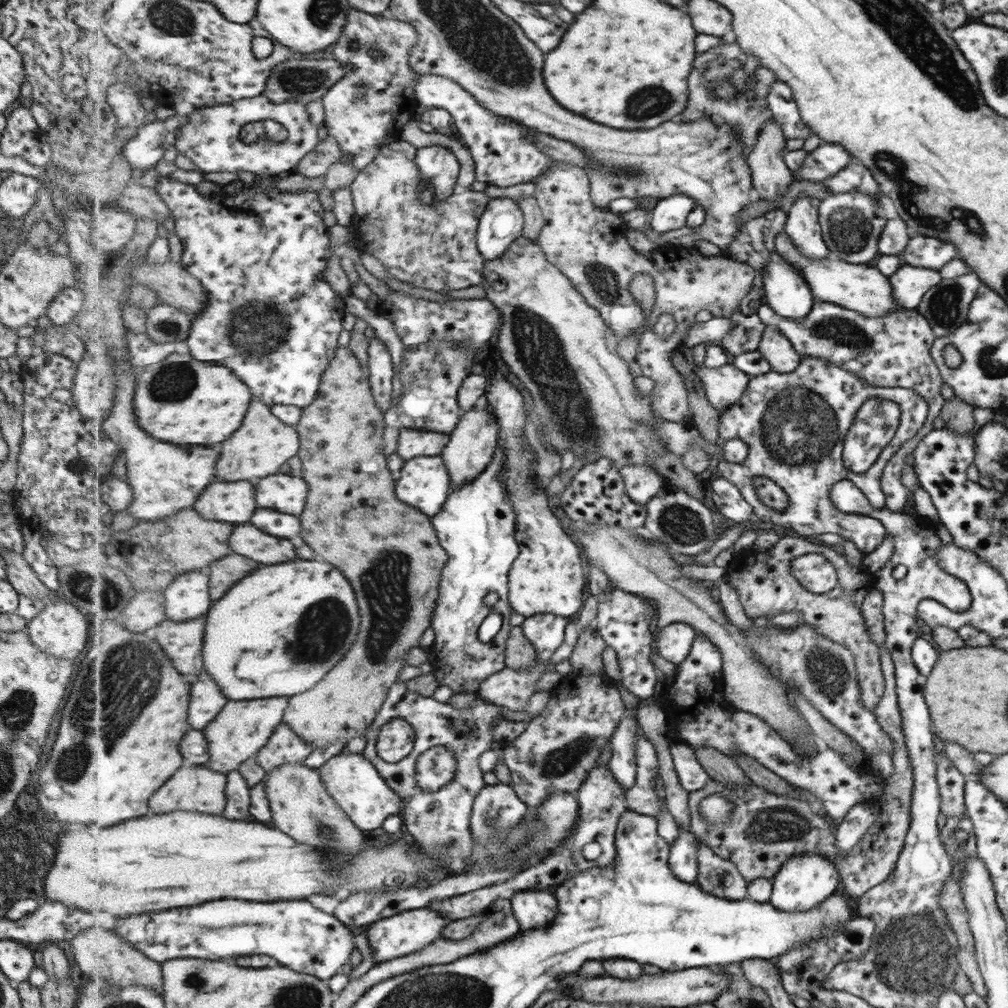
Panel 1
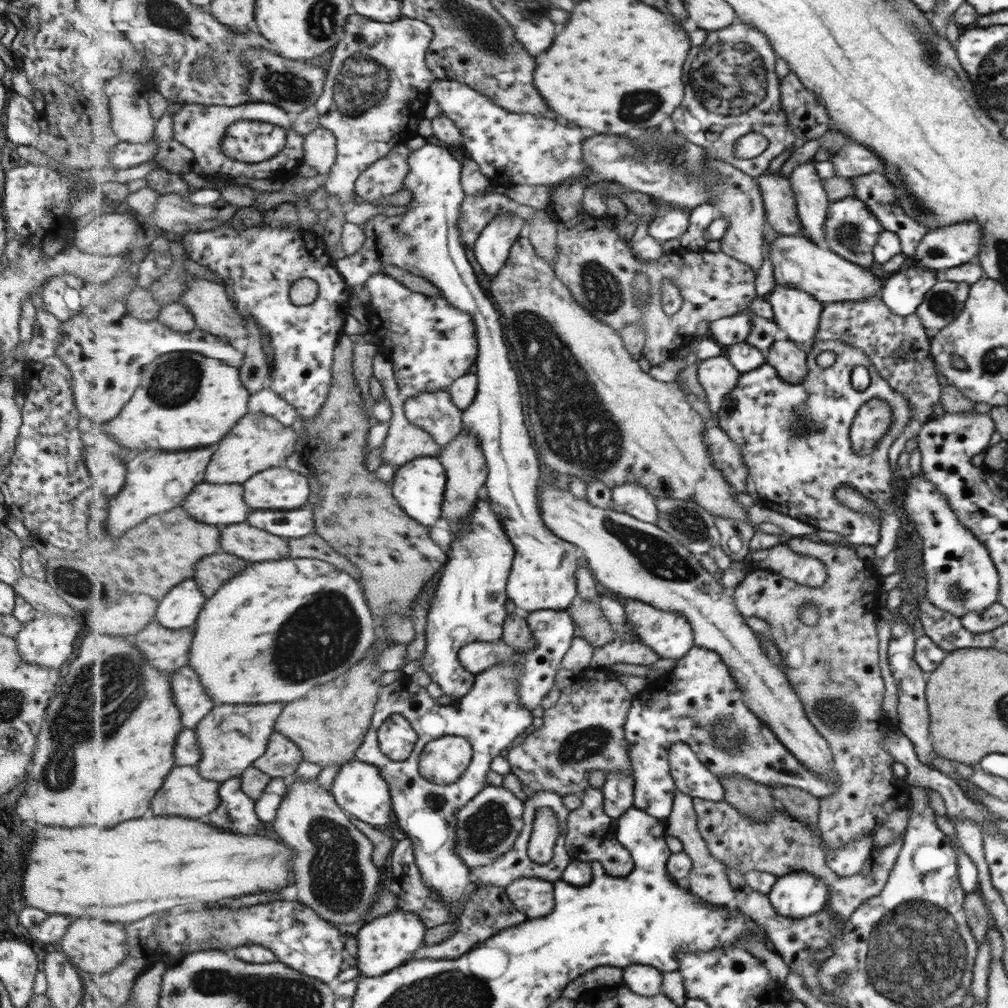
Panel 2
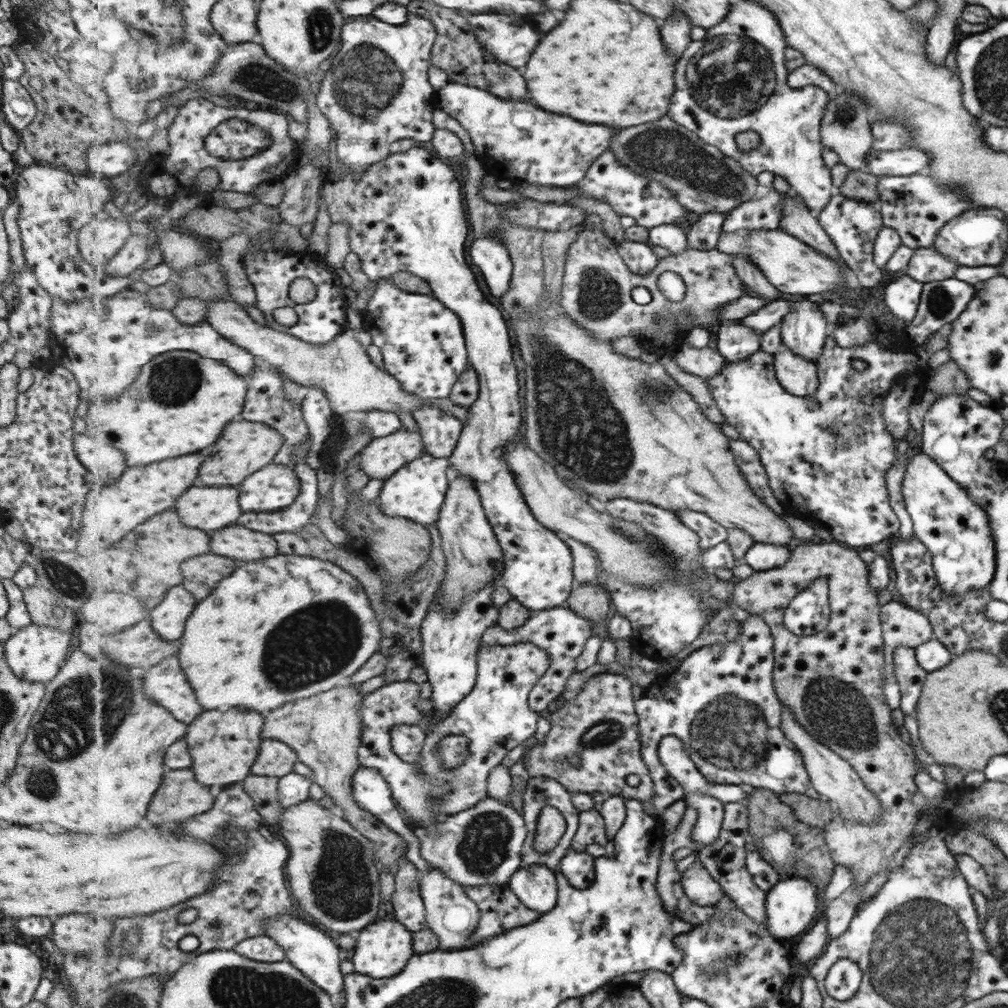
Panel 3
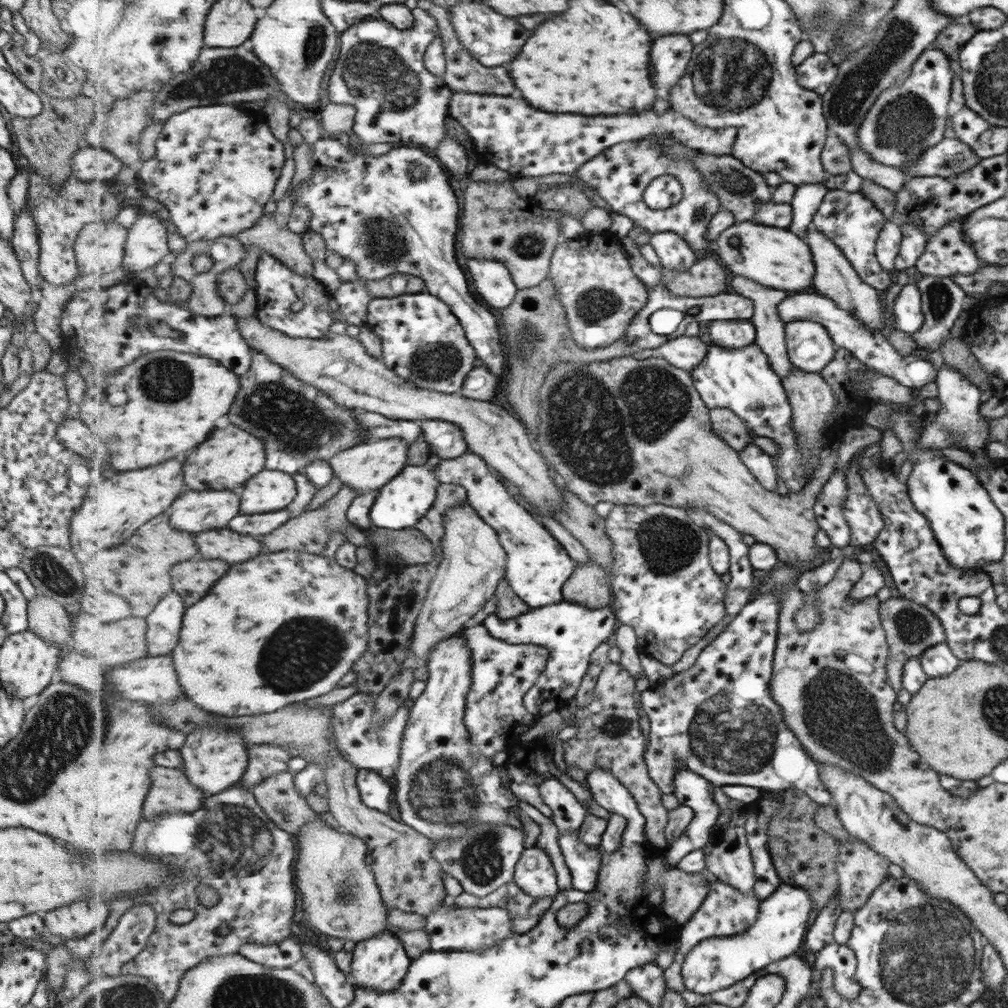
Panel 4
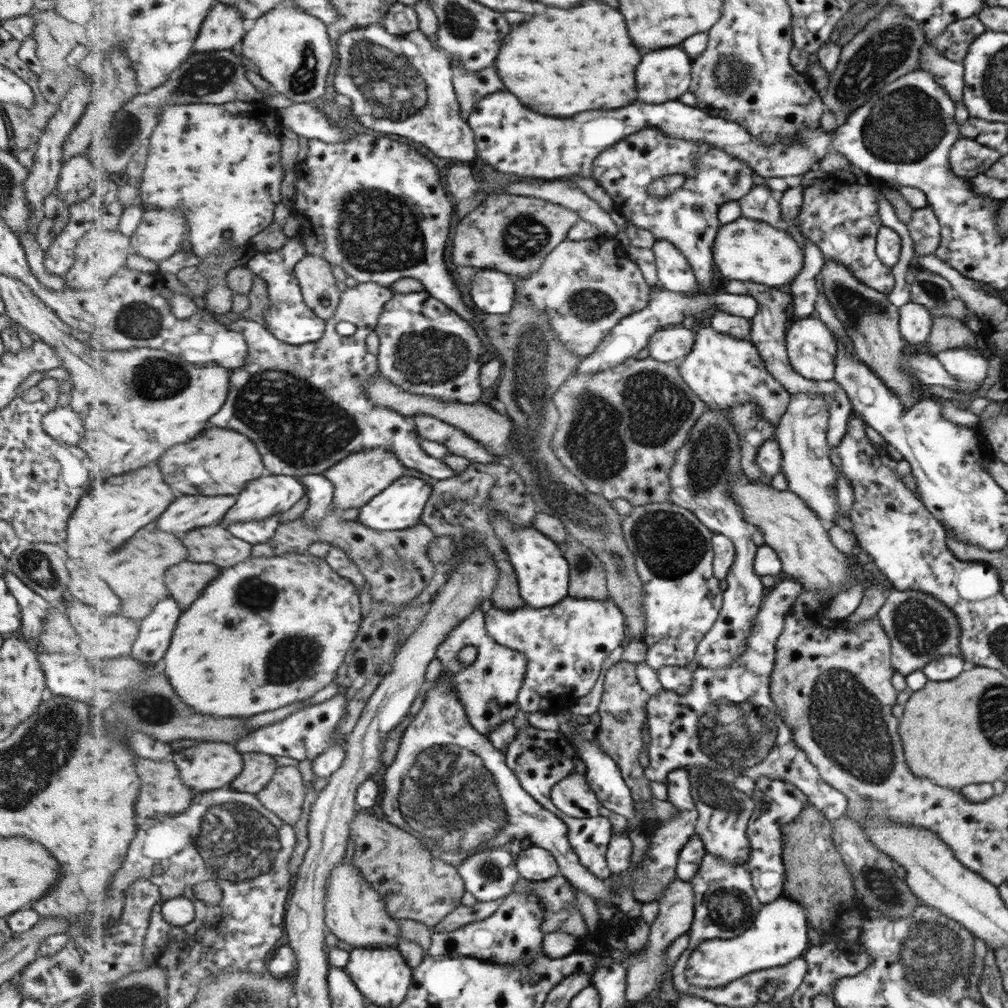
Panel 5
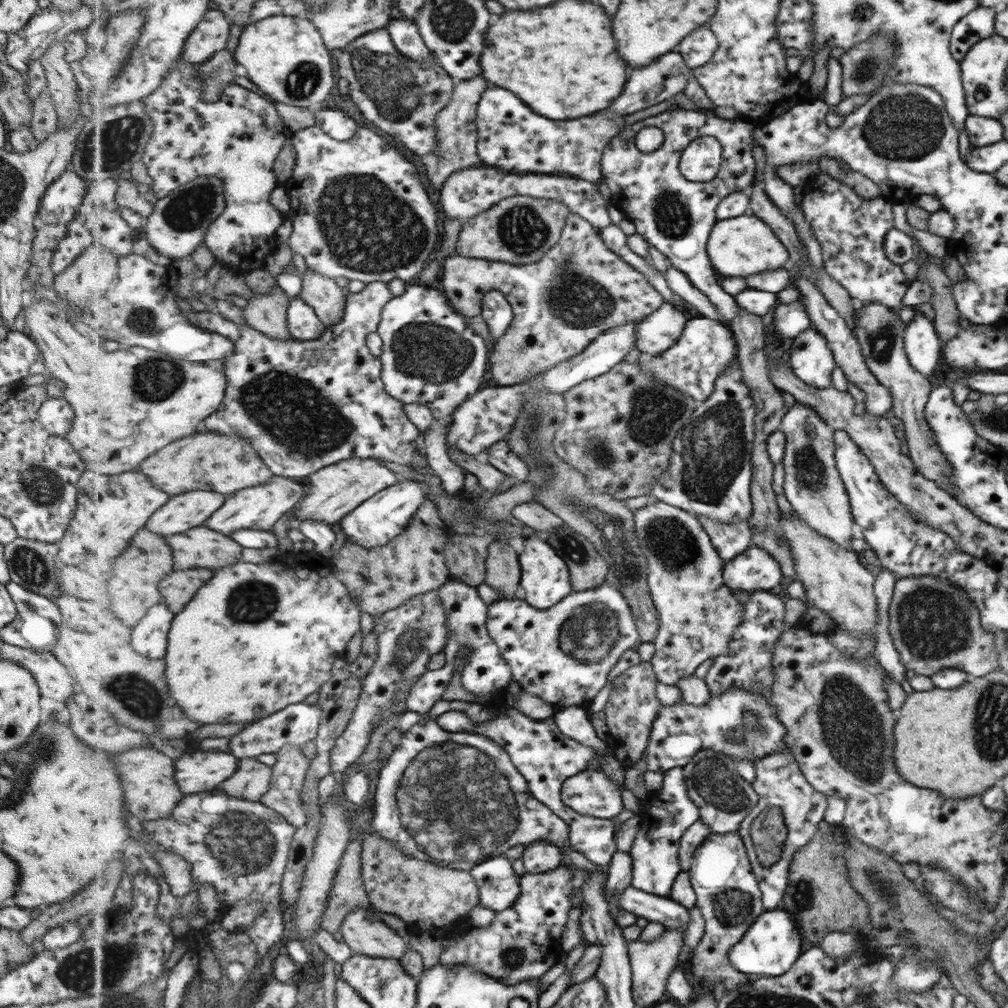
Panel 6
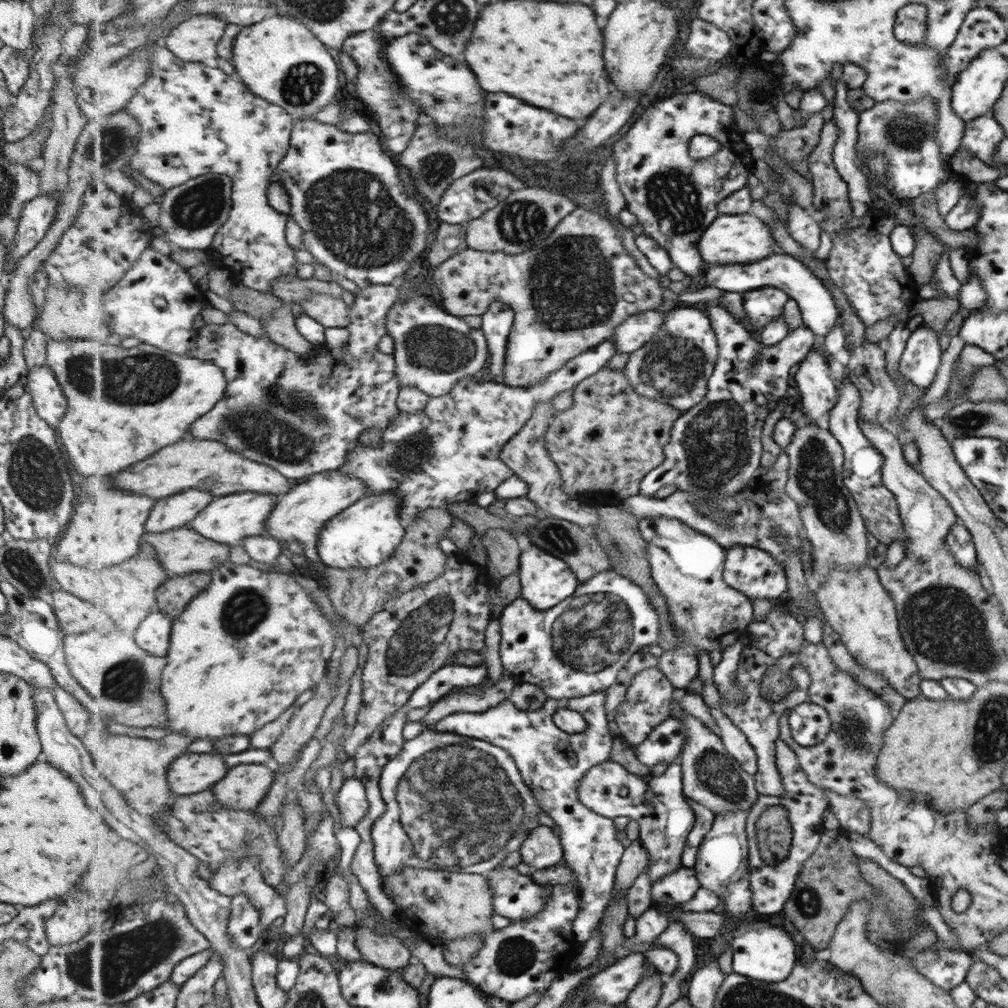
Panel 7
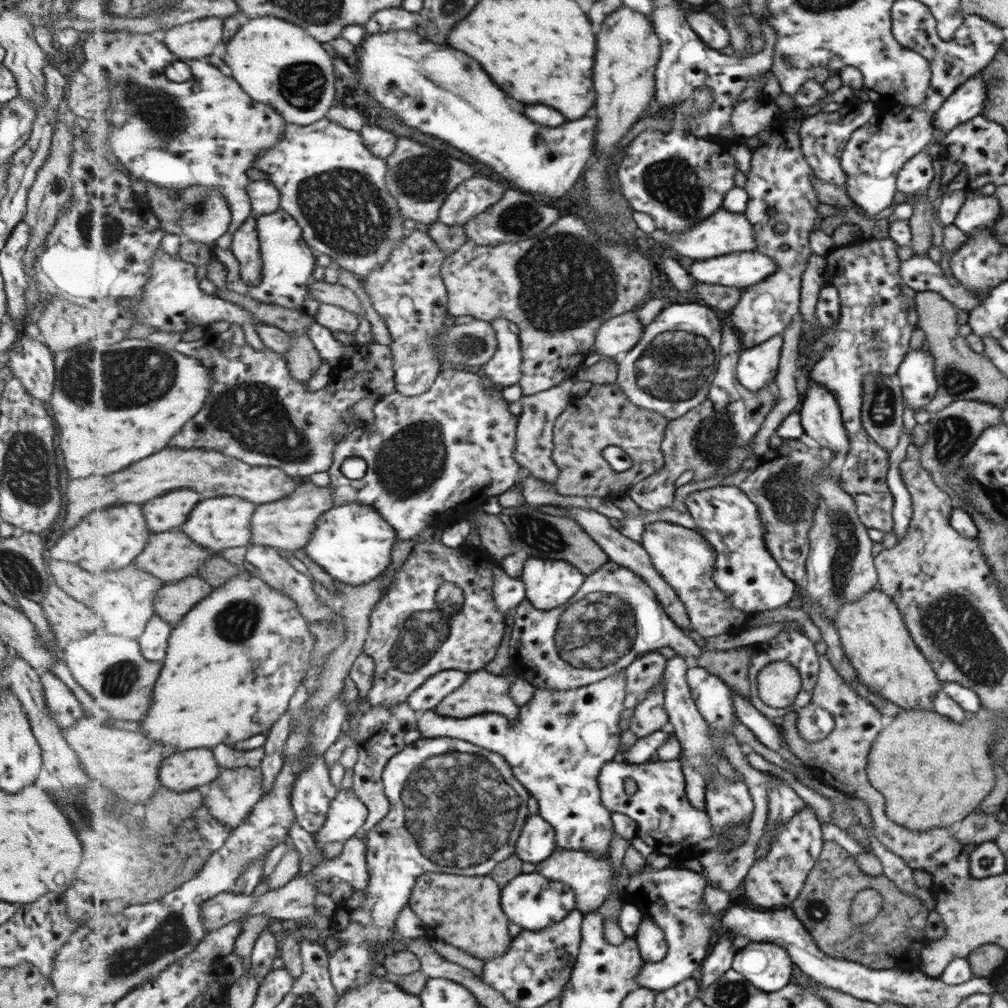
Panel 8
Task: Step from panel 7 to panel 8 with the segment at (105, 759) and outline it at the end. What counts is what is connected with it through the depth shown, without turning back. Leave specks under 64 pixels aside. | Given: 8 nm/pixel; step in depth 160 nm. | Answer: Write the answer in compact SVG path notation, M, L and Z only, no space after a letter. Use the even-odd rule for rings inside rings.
M83 716L72 726L63 729L62 735L77 755L84 772L89 774L89 780L109 782L109 786L115 790L113 794L131 803L145 804L155 797L161 787L161 765L179 750L171 745L155 744L139 732L111 727L104 717Z

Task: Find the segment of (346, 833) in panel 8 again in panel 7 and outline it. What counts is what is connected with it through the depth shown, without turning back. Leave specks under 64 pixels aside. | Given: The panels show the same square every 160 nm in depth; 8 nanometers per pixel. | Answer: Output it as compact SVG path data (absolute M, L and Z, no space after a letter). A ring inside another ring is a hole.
M355 776L347 778L338 792L336 806L339 807L341 824L355 829L370 809L365 783Z

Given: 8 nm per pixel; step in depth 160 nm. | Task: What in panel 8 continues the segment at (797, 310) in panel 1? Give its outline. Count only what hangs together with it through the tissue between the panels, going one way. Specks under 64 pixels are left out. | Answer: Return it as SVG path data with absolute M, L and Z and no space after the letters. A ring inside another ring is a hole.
M808 380L798 415L800 425L809 438L836 452L836 456L845 457L848 438L840 419L840 410L834 396L821 383Z

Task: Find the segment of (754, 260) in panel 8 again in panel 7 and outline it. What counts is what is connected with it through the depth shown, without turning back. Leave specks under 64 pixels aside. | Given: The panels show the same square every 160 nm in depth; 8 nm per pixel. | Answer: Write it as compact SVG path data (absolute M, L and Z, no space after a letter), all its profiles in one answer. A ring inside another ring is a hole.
M773 253L753 264L733 264L733 266L708 265L705 278L708 286L722 288L724 291L729 292L746 293L756 291L761 287L780 288L796 302L803 326L811 330L817 339L822 339L833 330L833 327L840 325L838 310L829 291L803 263L787 253Z

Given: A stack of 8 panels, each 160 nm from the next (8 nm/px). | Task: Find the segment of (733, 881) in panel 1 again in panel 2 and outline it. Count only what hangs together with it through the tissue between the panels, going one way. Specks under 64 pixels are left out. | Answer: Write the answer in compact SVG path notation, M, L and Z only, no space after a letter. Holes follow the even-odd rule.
M676 789L672 798L675 804L672 808L673 814L668 817L669 834L682 840L684 851L689 854L693 861L692 872L685 881L687 887L708 903L720 907L732 906L736 900L736 889L730 881L726 864L712 855L708 842L701 834L698 826L698 814L694 807L694 798L691 798L685 792L680 792L678 789Z

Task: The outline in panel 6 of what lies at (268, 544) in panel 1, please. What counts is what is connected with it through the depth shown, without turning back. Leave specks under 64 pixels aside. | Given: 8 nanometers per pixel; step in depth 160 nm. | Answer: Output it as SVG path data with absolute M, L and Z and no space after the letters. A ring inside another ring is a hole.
M199 526L169 538L179 568L223 568L240 562L243 546L211 528Z

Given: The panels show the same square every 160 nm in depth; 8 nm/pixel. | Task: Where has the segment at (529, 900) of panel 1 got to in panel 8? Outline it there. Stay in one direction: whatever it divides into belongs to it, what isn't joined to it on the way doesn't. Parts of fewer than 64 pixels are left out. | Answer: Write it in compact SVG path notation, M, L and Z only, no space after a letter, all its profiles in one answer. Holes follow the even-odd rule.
M540 814L531 815L517 841L516 853L523 862L538 865L556 852L556 828Z

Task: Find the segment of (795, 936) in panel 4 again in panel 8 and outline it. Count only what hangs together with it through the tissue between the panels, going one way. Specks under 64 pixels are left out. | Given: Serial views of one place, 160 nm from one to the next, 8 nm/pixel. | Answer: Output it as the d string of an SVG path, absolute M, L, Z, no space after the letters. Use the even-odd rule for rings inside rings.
M751 941L736 952L733 969L744 974L759 990L775 992L789 983L793 964L784 947Z

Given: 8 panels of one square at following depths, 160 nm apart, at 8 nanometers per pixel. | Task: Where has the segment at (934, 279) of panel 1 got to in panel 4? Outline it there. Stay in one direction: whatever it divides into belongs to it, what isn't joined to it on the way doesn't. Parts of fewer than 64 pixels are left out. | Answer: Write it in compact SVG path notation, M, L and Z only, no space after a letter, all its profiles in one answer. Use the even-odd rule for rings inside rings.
M905 283L892 304L891 326L910 335L921 329L924 314L920 306L920 291L915 283Z

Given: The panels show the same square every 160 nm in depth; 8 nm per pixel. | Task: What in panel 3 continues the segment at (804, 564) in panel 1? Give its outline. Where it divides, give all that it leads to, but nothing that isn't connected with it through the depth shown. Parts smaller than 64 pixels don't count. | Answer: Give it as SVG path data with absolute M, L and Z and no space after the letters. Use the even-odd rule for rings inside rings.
M756 543L745 556L745 563L756 572L776 572L791 557L791 548L773 544Z

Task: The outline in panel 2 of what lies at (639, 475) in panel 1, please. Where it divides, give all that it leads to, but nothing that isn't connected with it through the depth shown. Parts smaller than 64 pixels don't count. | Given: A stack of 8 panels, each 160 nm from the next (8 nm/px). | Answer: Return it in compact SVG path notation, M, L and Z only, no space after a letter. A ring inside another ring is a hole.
M633 483L630 488L627 485L621 485L616 486L612 491L612 497L616 504L615 510L641 519L642 522L657 525L657 522L661 520L656 503L657 497L653 496L645 486Z

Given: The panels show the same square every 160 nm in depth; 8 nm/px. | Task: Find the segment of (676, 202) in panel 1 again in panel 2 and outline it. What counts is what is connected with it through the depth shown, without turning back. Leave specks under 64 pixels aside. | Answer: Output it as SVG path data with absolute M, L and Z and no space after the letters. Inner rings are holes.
M674 206L663 210L659 216L651 222L649 234L659 242L681 239L681 236L688 232L690 227L690 214L681 210L681 207Z

